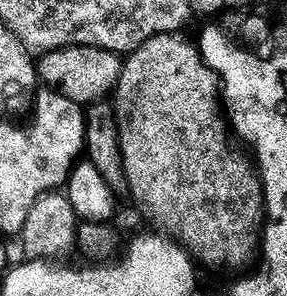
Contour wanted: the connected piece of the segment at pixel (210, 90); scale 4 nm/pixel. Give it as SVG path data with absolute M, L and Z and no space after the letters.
M167 31L142 41L142 45L127 52L114 88L115 95L127 194L132 195L137 209L156 226L153 228L179 243L200 265L240 267L251 255L255 256L265 218L260 176L253 160L228 144L230 131L222 110L220 76L200 55L199 46L180 31Z

